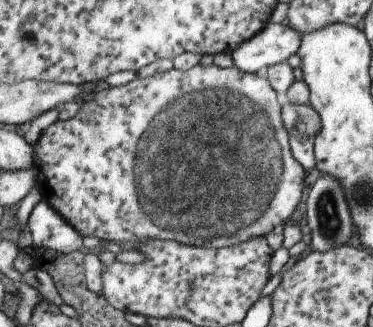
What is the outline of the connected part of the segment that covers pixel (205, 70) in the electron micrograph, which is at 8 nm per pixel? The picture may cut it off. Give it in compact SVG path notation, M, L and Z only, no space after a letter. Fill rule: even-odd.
M214 64L196 65L187 71L172 68L164 74L138 77L125 85L100 90L72 118L56 121L33 144L33 169L42 201L47 201L48 206L54 208L83 237L94 236L122 244L144 239L164 239L195 247L220 248L265 236L293 216L302 198L304 178L307 175L305 168L292 154L288 129L282 122L281 105L276 99L276 93L264 76L242 72L236 66L220 68Z

